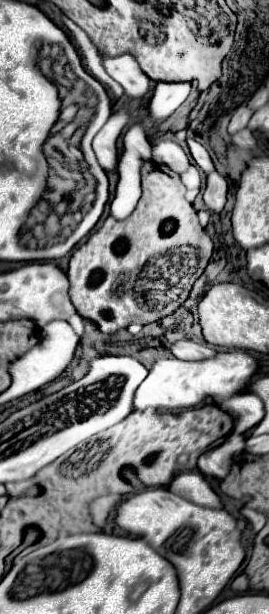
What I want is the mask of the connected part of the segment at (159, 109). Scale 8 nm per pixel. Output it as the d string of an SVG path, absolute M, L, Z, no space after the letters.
M158 83L154 97L150 99L150 115L154 119L170 117L188 97L190 83Z

